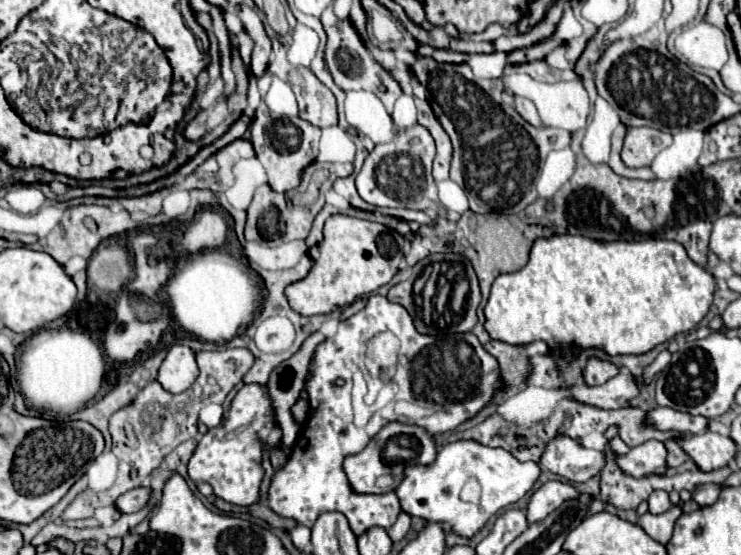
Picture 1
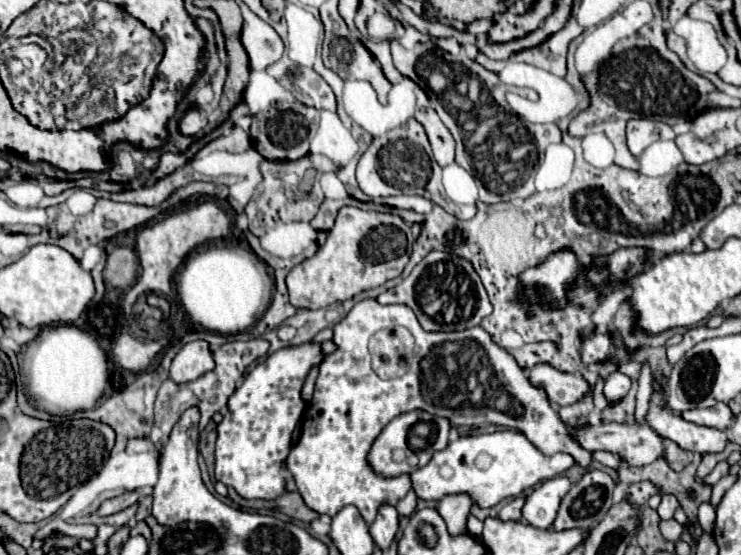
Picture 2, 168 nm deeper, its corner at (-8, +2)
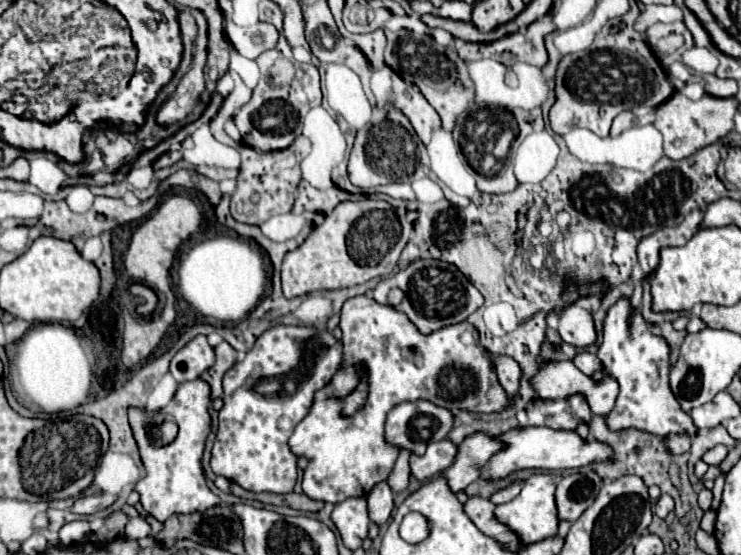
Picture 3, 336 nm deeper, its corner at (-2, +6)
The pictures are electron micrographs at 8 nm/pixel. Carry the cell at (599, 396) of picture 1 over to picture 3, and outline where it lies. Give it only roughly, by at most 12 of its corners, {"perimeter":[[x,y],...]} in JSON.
{"perimeter":[[490,355],[498,383],[508,395],[518,391],[520,367],[512,357]]}

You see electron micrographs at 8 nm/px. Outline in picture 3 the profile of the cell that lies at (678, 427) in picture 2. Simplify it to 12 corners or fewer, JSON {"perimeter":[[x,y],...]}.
{"perimeter":[[628,297],[596,351],[618,381],[612,431],[694,435],[670,385],[670,345]]}

